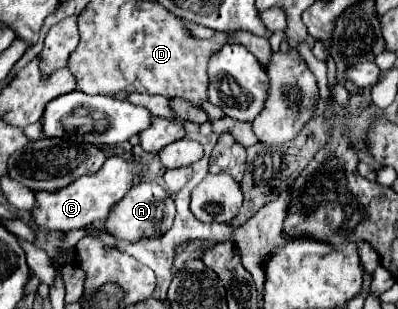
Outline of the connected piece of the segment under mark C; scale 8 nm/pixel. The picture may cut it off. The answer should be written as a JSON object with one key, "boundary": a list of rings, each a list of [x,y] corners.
{"boundary":[[[109,157],[95,175],[83,175],[59,191],[37,191],[31,217],[39,229],[61,233],[99,223],[99,219],[107,219],[107,211],[111,211],[111,207],[119,203],[123,195],[133,187],[133,175],[137,175],[141,169],[143,165],[129,163],[121,157]]]}

